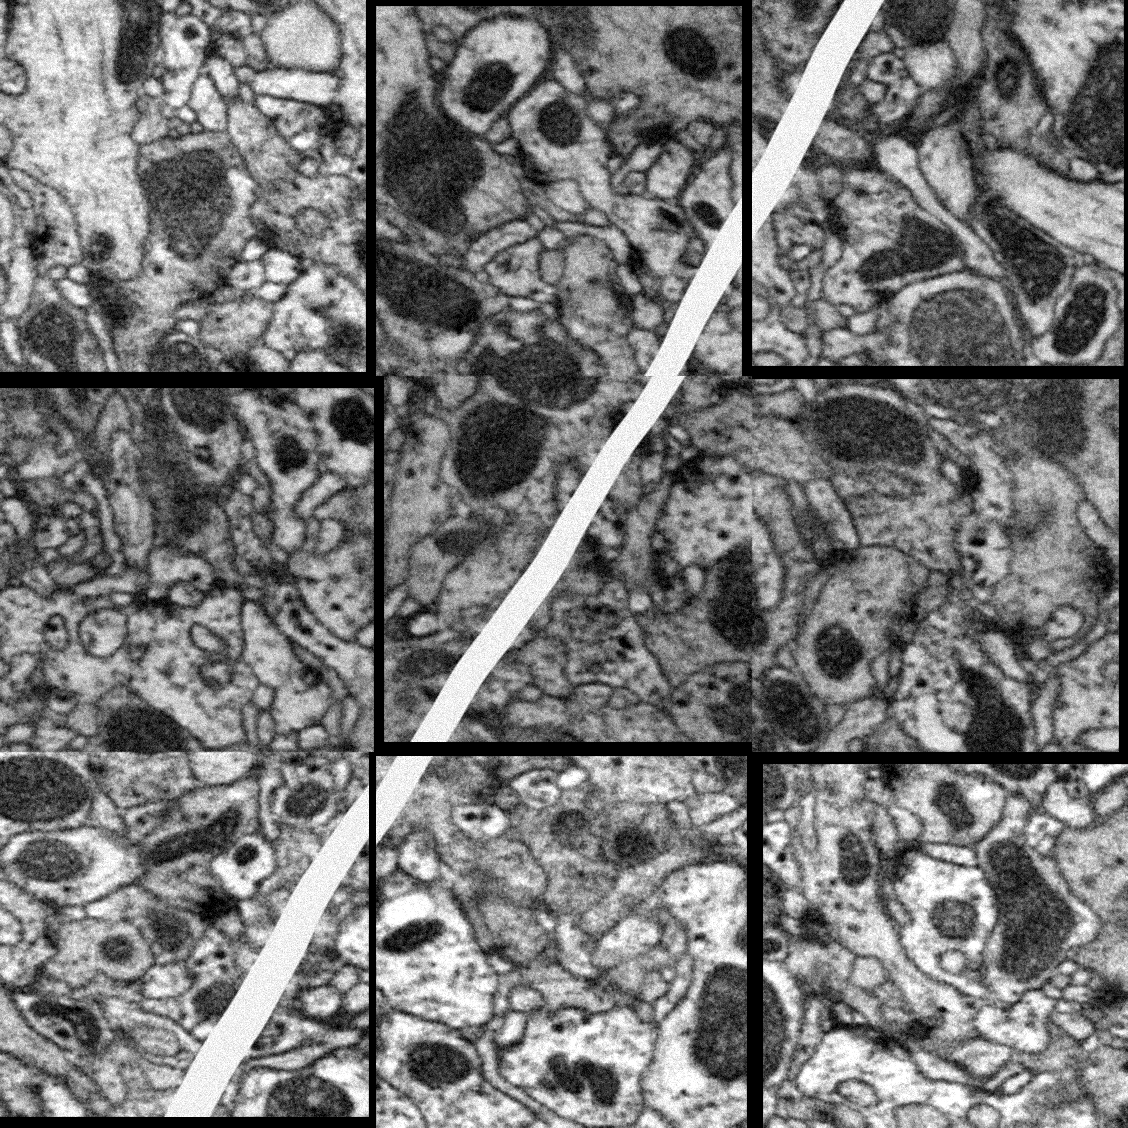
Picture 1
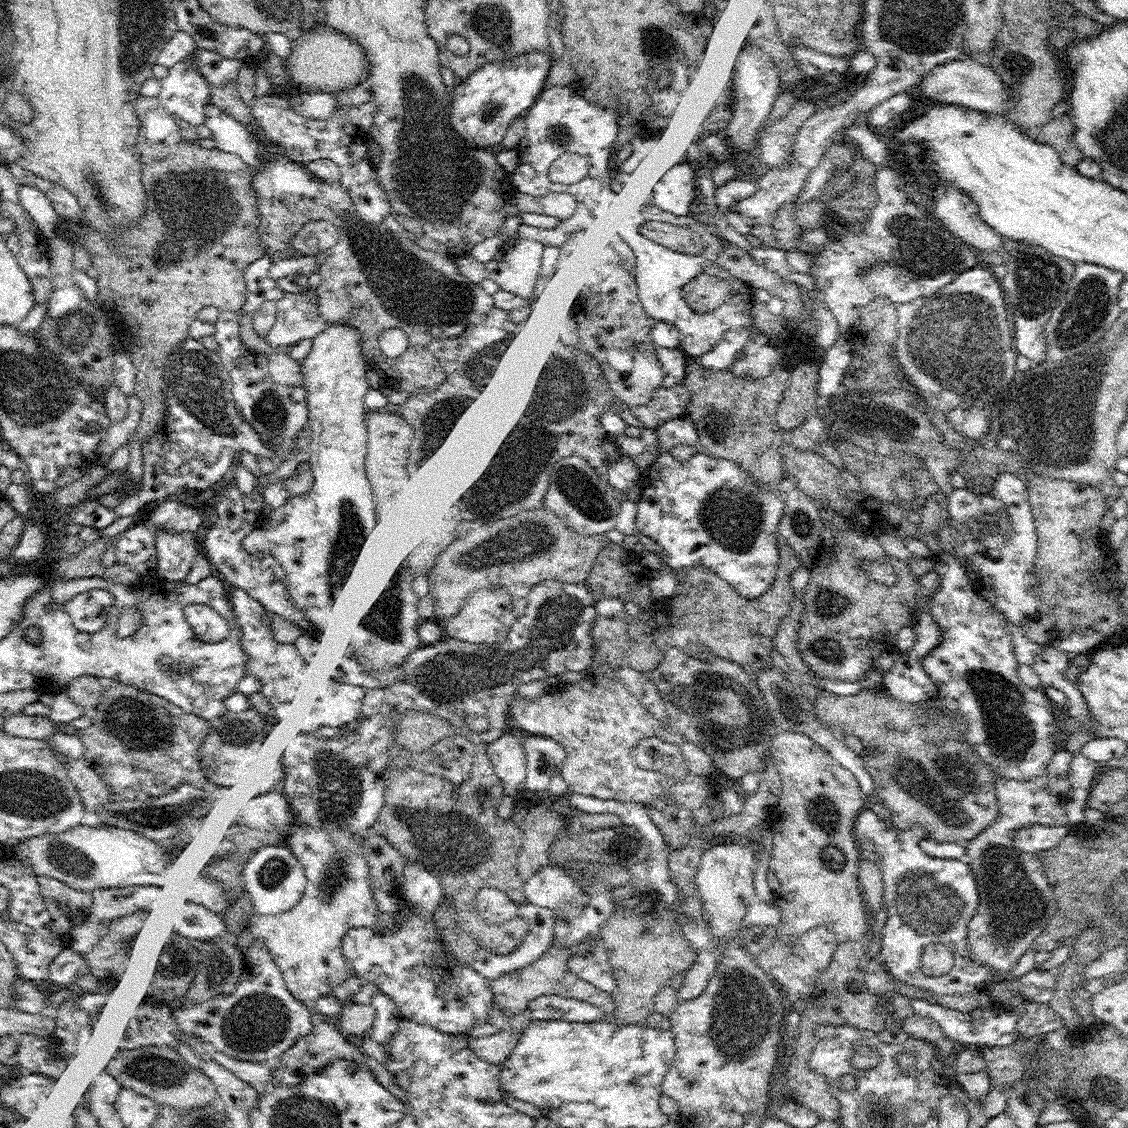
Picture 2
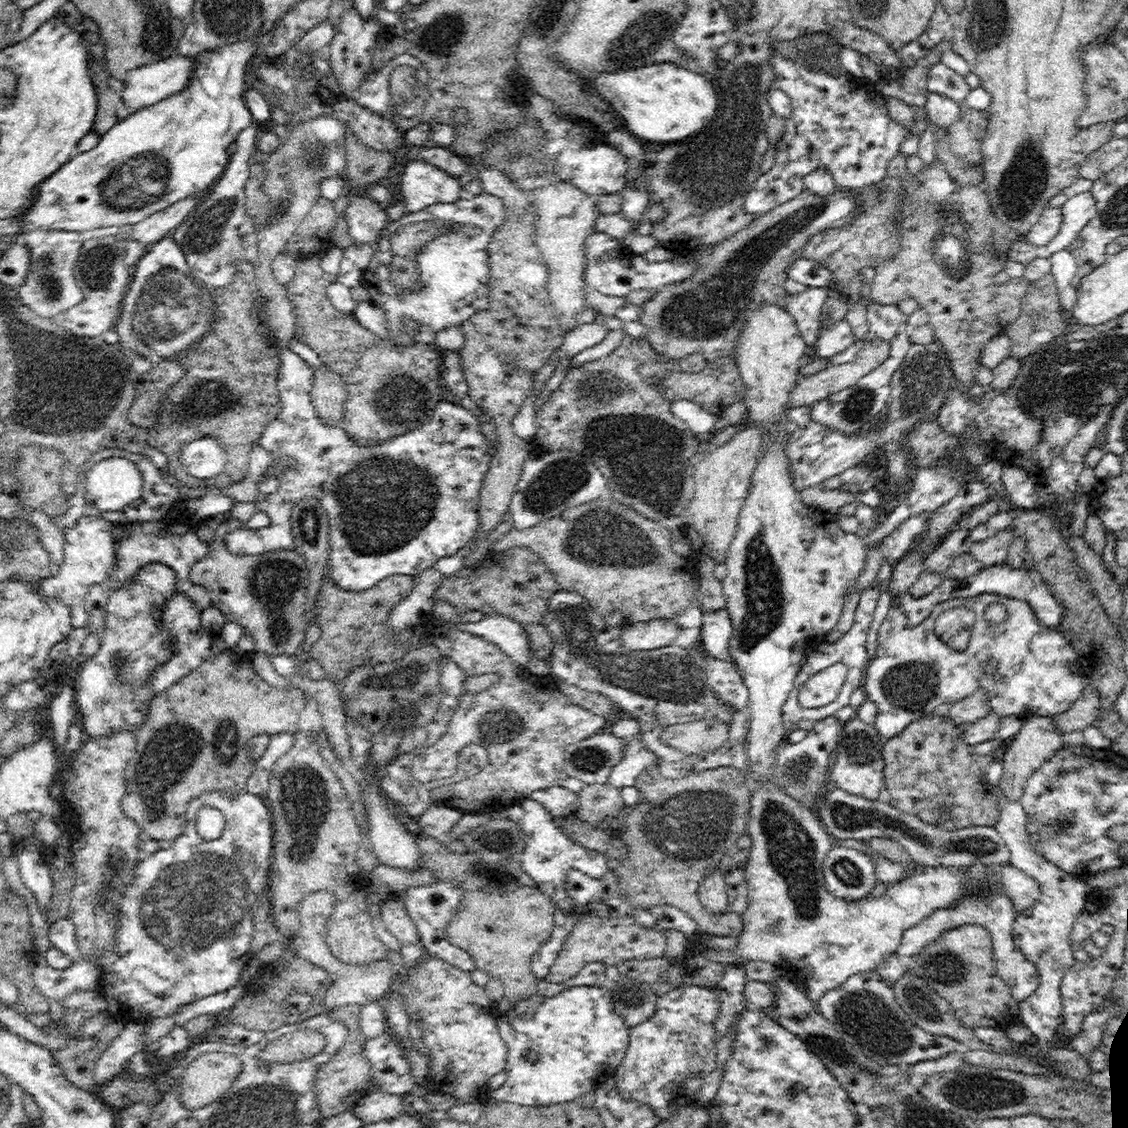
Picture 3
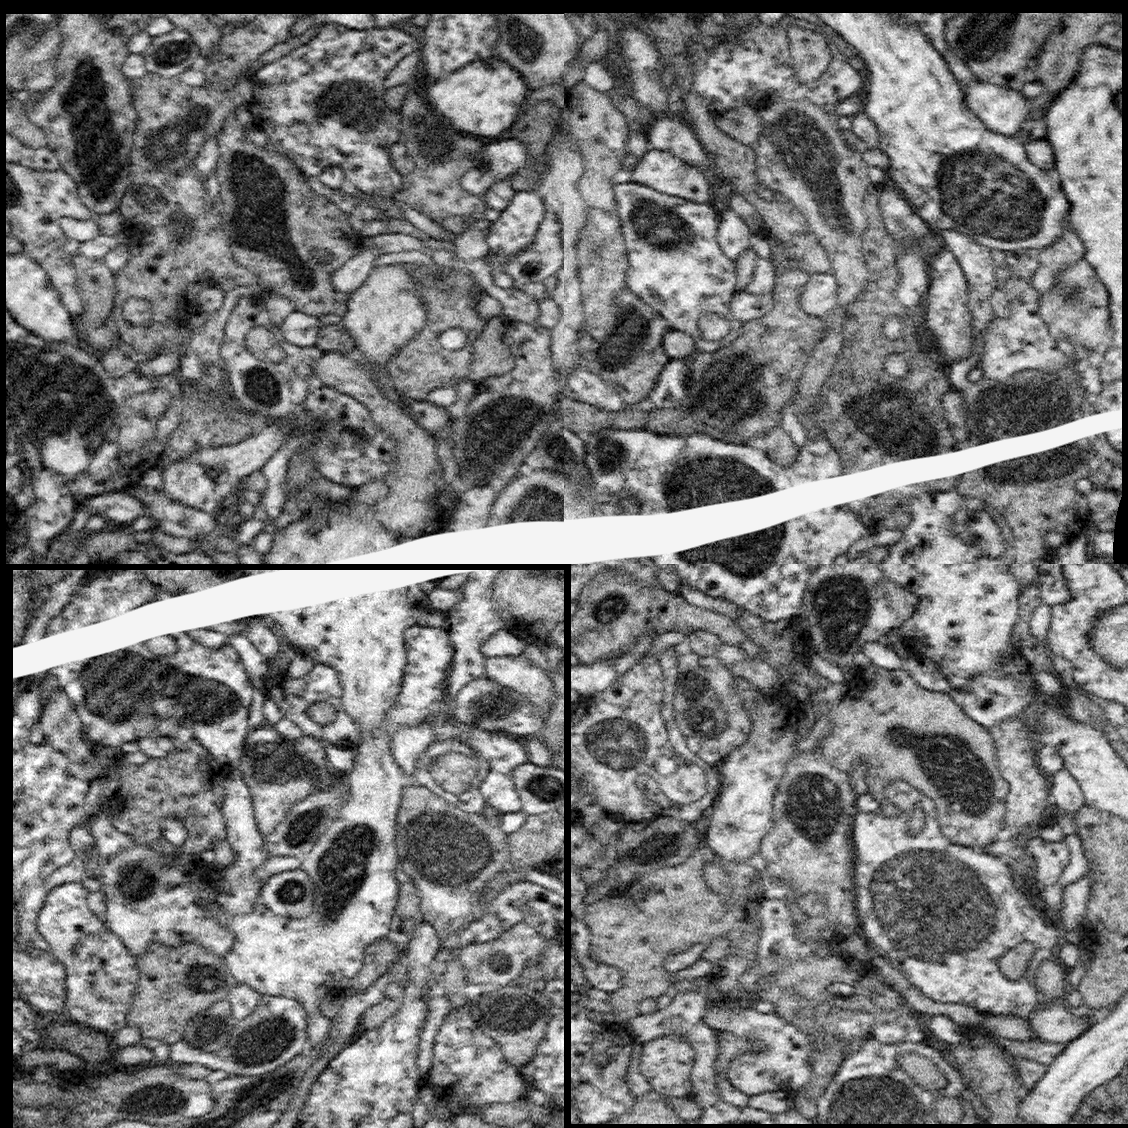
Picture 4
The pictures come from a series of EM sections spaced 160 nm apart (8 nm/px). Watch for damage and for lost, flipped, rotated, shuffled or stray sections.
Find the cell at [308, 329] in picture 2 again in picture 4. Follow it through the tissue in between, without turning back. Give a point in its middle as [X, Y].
[300, 329]

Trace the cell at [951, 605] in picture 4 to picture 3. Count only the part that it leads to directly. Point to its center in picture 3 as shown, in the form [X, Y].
[171, 541]

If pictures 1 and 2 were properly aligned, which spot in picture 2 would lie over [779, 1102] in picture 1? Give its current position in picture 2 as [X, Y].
[774, 1095]

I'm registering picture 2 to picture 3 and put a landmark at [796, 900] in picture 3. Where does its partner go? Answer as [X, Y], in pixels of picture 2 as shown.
[331, 910]

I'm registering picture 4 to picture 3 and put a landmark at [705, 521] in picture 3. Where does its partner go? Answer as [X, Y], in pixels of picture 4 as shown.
[432, 504]

